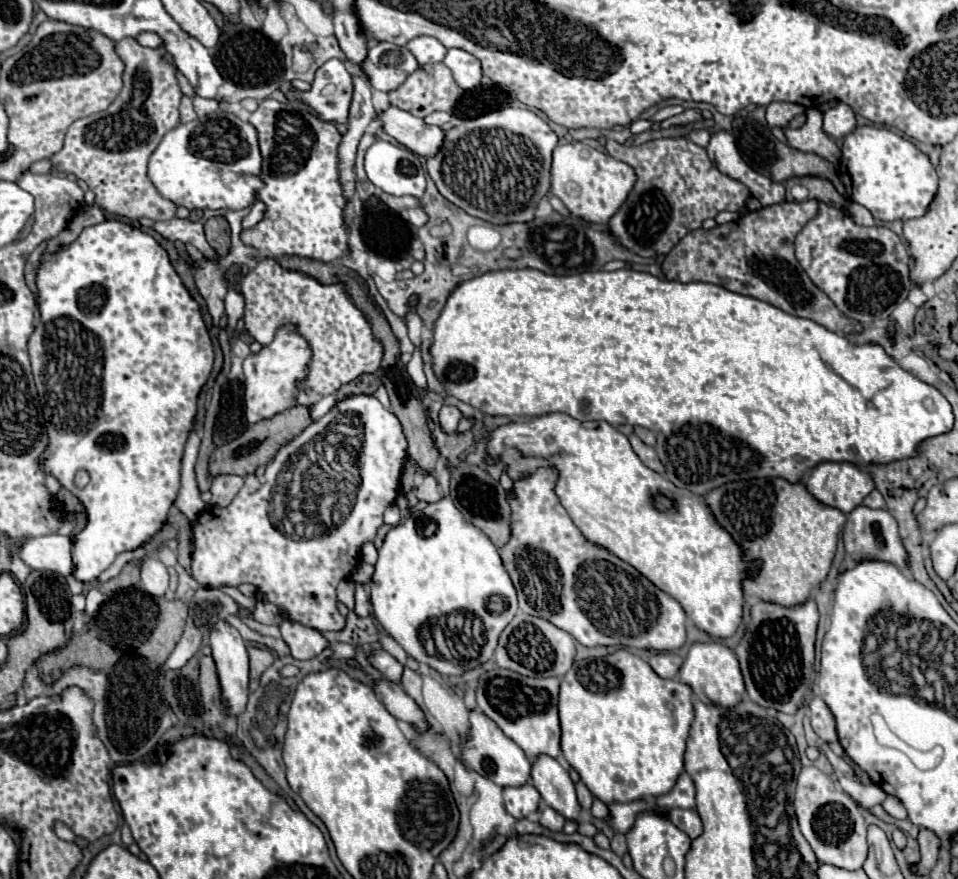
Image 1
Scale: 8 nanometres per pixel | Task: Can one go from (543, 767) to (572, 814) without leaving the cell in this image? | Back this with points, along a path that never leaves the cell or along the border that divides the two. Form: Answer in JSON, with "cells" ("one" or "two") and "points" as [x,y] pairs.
{"cells":"one","points":[[563,781]]}

